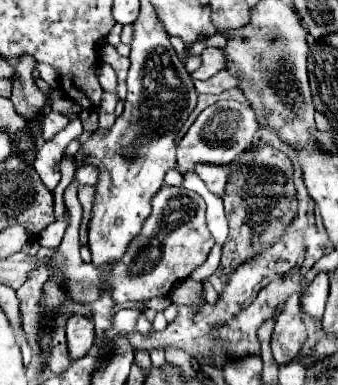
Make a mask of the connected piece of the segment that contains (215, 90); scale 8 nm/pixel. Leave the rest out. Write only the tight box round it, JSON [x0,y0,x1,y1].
[195,72,235,94]

